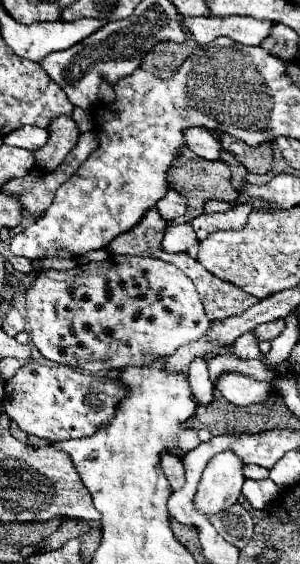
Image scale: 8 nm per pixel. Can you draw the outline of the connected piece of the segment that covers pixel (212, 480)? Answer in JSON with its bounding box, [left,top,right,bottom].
[194,451,246,515]

